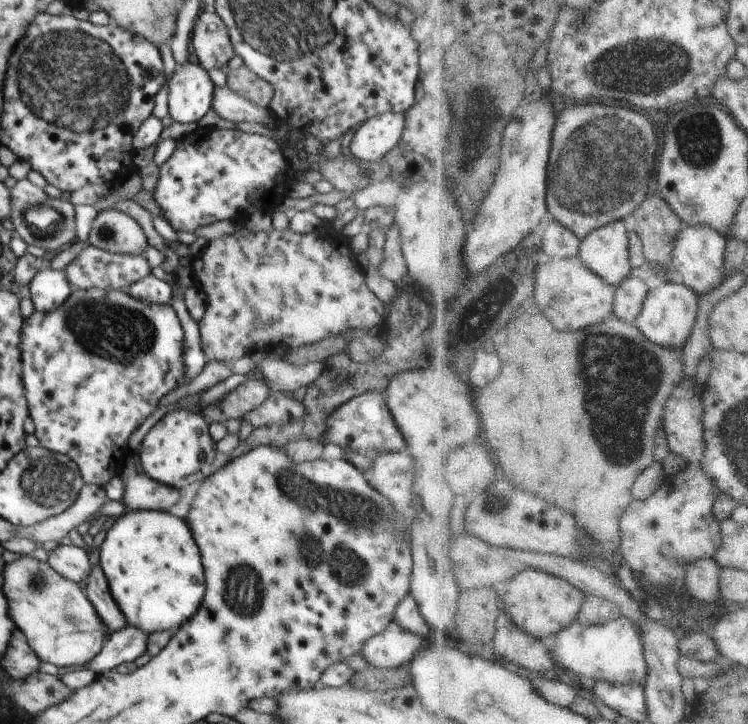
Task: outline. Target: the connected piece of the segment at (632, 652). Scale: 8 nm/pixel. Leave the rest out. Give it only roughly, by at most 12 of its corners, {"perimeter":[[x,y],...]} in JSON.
{"perimeter":[[578,620],[554,658],[595,681],[647,686],[643,626]]}

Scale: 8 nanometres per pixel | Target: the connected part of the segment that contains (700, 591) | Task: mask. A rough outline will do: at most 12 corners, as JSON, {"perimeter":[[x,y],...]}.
{"perimeter":[[718,559],[691,564],[687,581],[698,602],[722,602]]}

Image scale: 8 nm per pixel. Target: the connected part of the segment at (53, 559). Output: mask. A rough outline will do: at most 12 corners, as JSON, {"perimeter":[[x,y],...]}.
{"perimeter":[[59,545],[48,564],[60,576],[79,583],[91,573],[89,552]]}

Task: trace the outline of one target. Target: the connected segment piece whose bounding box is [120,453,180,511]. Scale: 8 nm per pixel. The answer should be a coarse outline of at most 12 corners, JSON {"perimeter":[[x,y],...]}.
{"perimeter":[[132,453],[120,477],[130,511],[168,511],[177,488],[138,474]]}

